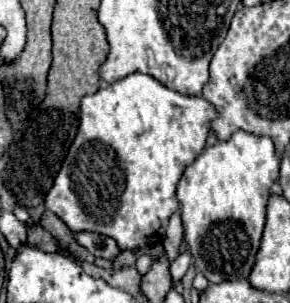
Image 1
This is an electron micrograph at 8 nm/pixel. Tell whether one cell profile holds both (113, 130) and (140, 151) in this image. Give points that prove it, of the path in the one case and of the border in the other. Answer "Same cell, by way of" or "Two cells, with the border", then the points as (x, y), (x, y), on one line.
Same cell, by way of (123, 153)

